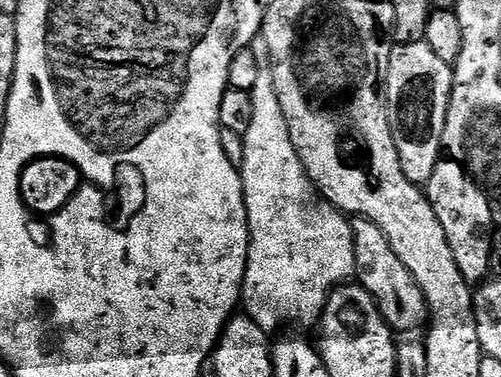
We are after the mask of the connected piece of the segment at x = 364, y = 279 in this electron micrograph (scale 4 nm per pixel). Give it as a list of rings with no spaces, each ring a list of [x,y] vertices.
[[[353,217],[351,219],[353,232],[353,248],[356,257],[356,271],[359,285],[376,301],[380,308],[380,315],[387,320],[393,331],[408,330],[404,332],[416,332],[420,325],[426,322],[426,307],[424,297],[406,264],[394,256],[394,248],[386,240],[382,228],[365,218]]]

